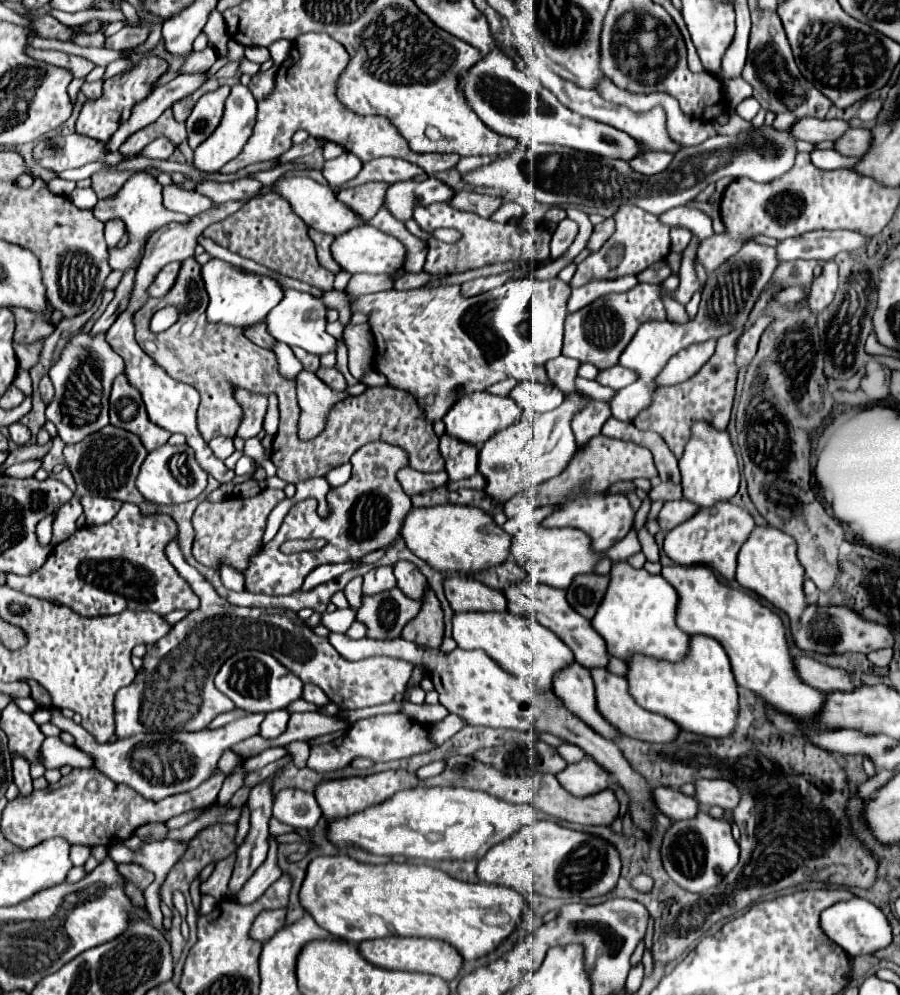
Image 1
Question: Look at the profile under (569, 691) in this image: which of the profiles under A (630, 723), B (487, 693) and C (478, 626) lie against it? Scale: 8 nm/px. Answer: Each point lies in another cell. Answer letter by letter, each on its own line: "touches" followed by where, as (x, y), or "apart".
A: touches (599, 709)
B: touches (582, 719)
C: touches (557, 672)

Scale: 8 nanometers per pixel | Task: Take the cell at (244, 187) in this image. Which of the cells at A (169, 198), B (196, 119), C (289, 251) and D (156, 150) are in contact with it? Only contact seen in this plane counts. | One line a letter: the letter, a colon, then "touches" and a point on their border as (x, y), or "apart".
A: touches (205, 195)
B: apart
C: touches (251, 199)
D: apart

